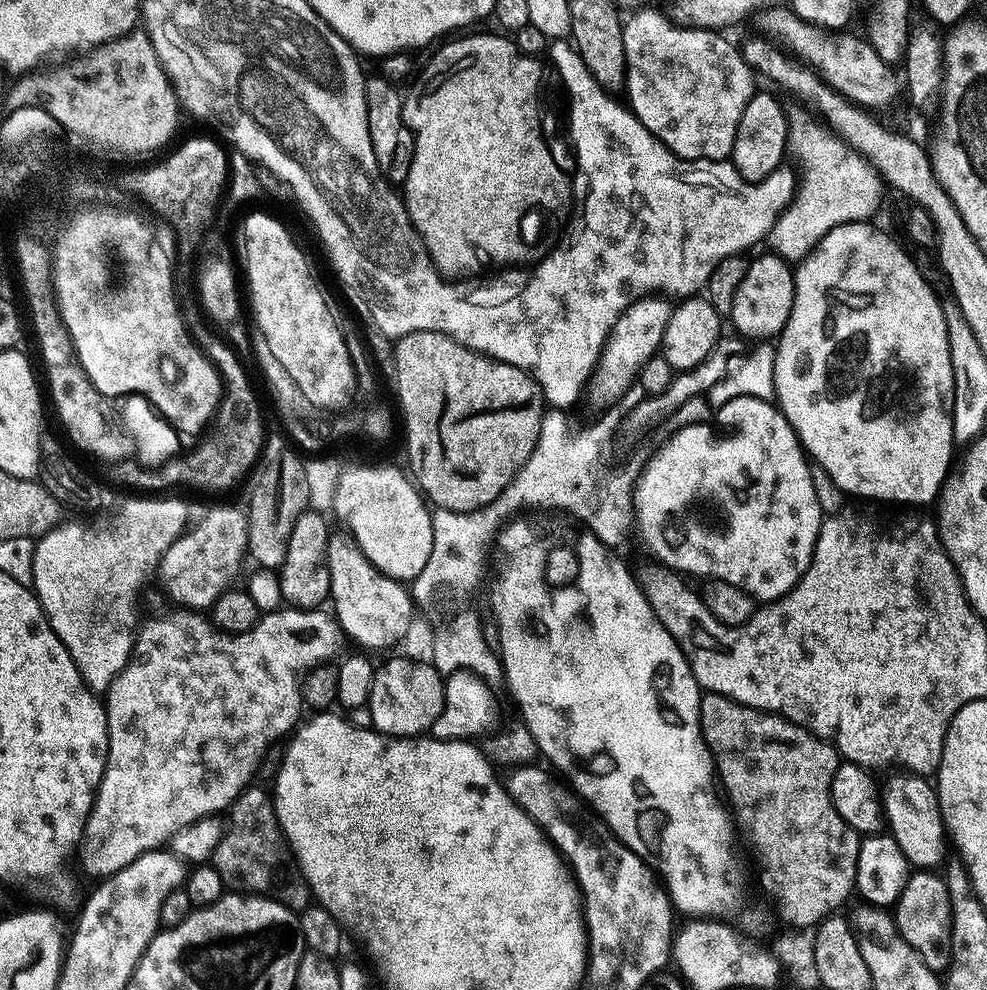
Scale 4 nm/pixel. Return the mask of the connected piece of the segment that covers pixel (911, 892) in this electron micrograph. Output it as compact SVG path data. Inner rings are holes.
M915 871L896 900L892 917L900 937L915 949L933 970L947 969L951 953L952 908L949 906L947 881L935 871Z

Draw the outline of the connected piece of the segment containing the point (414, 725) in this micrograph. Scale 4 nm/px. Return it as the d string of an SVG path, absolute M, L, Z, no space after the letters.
M396 656L377 667L372 674L372 689L366 712L372 715L371 727L389 738L420 738L431 729L444 709L444 680L431 663L419 664Z

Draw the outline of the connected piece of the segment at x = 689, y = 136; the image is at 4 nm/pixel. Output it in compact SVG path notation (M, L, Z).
M641 6L623 21L624 49L628 79L627 107L646 126L650 135L668 148L673 157L684 162L724 162L731 157L734 138L738 134L738 122L742 122L742 110L750 102L754 85L754 73L741 51L716 30L681 26L667 15Z

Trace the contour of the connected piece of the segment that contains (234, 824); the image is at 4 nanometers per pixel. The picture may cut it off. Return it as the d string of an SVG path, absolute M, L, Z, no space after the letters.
M249 786L241 792L232 804L230 815L232 821L226 824L226 831L221 835L216 848L210 857L210 863L216 867L222 882L236 894L272 894L276 883L280 880L280 871L284 868L284 852L286 856L286 841L281 833L280 824L276 821L273 801L257 786Z

